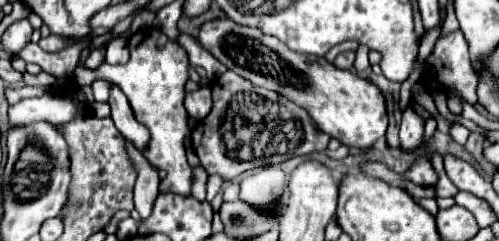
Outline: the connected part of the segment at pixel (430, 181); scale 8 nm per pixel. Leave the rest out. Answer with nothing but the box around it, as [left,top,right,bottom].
[404,158,438,186]

